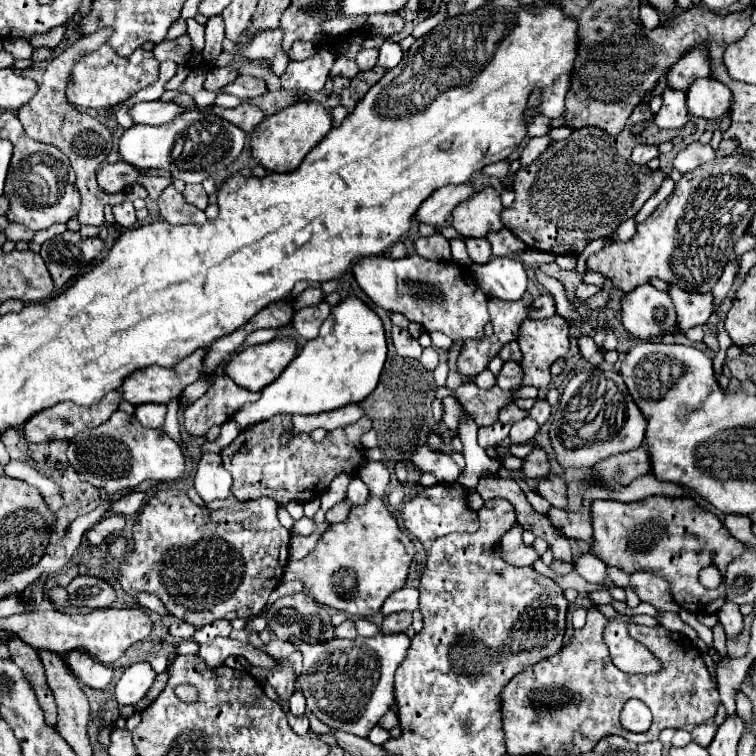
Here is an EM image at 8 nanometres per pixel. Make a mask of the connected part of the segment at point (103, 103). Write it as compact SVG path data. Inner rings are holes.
M102 46L96 52L88 52L80 56L80 60L72 66L70 80L66 86L66 98L72 106L86 110L86 108L108 108L118 106L120 102L128 100L138 90L146 88L148 84L154 84L158 80L158 62L152 52L146 52L138 48L128 58L120 58L110 46Z

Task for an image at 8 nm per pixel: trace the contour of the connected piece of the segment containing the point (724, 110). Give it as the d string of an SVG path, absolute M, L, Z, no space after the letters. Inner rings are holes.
M698 78L686 92L688 112L706 120L720 120L730 112L732 92L716 78Z

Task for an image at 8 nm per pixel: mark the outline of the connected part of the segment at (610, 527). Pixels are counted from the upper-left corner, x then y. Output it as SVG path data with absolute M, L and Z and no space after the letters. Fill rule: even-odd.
M650 496L638 502L594 500L592 526L592 554L626 574L652 572L664 578L670 584L674 602L692 614L716 614L726 600L726 588L720 586L714 592L706 592L698 582L698 572L710 564L726 572L726 566L746 550L714 512L698 506L690 496Z

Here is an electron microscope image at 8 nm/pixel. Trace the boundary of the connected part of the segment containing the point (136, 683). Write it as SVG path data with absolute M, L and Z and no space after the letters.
M136 662L122 672L114 686L114 698L118 704L136 704L144 698L148 688L152 686L156 672L148 662Z

